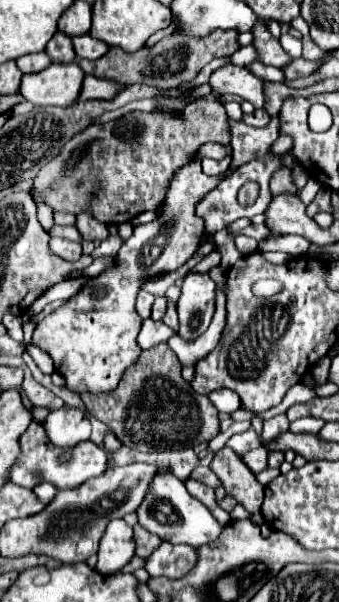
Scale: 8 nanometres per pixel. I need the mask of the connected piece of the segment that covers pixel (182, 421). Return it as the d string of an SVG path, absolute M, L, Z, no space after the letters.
M161 342L141 352L137 364L133 364L119 386L111 392L81 394L91 416L109 426L109 430L129 448L139 452L151 450L183 450L201 442L211 442L219 434L217 408L189 388L181 376L181 364L167 342Z

